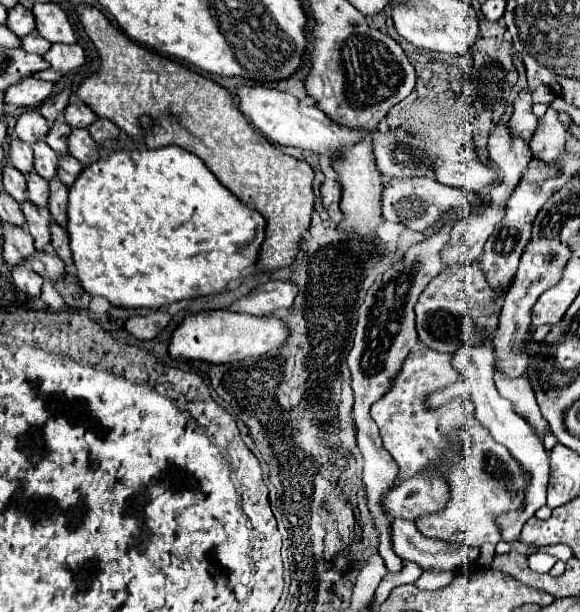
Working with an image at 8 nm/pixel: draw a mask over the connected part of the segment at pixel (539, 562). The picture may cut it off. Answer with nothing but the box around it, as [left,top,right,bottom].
[530,553,557,573]

